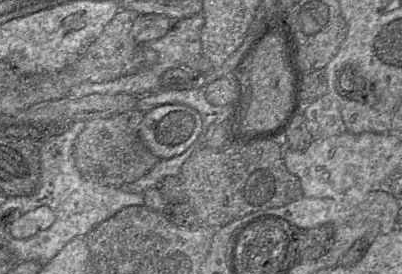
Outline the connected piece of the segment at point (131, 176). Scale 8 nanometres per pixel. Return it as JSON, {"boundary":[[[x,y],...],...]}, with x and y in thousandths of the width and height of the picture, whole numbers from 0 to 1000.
{"boundary":[[[338,398],[274,431],[224,434],[182,533],[187,602],[211,653],[254,679],[306,682],[371,631],[398,588],[343,493],[358,416]]]}

